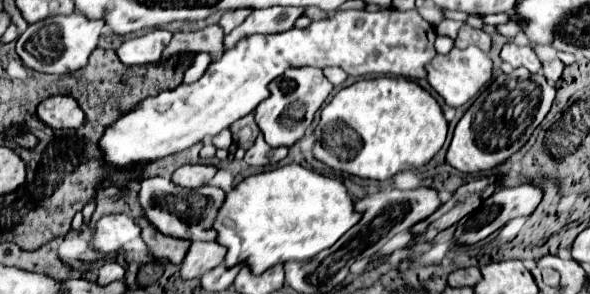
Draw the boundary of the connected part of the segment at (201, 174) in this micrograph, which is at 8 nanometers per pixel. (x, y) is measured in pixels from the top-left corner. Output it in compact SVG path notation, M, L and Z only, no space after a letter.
M183 165L173 173L173 183L179 187L197 189L205 185L215 173L217 173L217 167L211 167L211 165Z

